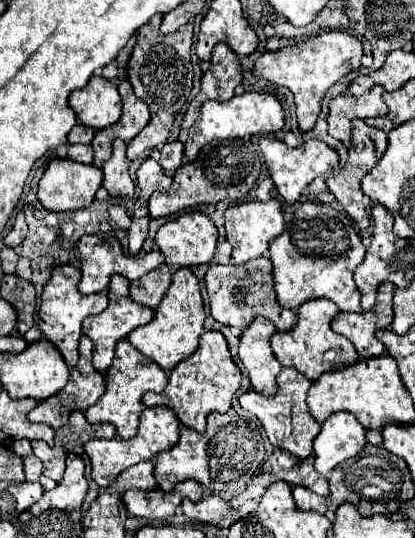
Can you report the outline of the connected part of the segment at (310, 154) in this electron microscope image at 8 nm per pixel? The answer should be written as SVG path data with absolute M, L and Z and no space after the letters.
M261 137L259 139L259 147L263 151L269 175L277 187L277 191L281 193L281 197L287 203L295 203L301 197L301 191L319 175L323 173L331 173L337 163L339 163L339 155L335 149L331 149L327 143L323 141L307 141L295 149L287 147L283 141L275 139L275 137Z

